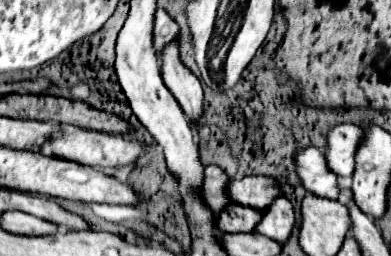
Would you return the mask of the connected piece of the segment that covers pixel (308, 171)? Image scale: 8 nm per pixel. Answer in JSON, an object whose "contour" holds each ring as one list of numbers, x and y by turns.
{"contour":[[308,146,308,148,296,150,292,154,292,162,294,162,294,174,298,176,300,184,308,192,318,194,322,198,336,200,338,176,328,172,328,166,324,162,324,154,318,148]]}

